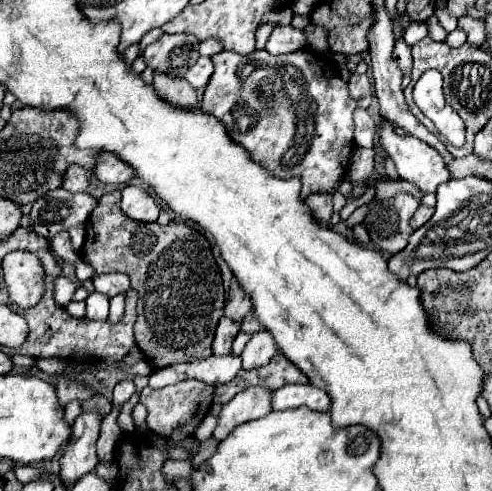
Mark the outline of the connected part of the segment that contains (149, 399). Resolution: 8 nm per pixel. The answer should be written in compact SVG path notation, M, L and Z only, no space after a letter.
M183 380L161 390L153 390L147 386L139 394L139 402L147 408L147 428L155 436L171 442L181 442L193 436L201 420L209 414L209 408L213 404L213 386L201 380Z

